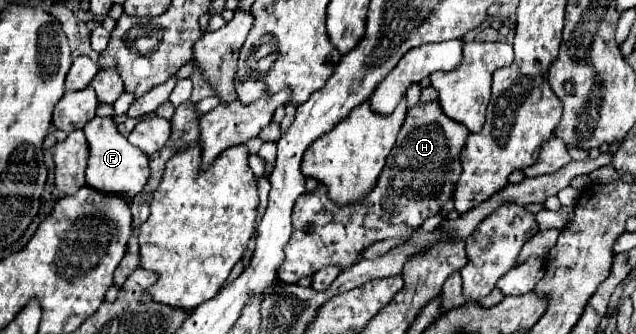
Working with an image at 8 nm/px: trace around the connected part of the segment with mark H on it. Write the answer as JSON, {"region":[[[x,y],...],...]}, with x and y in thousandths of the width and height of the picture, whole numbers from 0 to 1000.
{"region":[[[678,302],[671,314],[653,314],[640,332],[637,368],[624,404],[624,428],[615,446],[615,464],[608,470],[608,488],[602,500],[602,518],[593,542],[593,560],[564,608],[530,620],[514,590],[514,572],[508,554],[502,554],[489,578],[476,578],[461,620],[461,704],[454,728],[448,734],[448,781],[436,805],[436,835],[442,847],[467,847],[473,829],[489,829],[495,811],[527,793],[533,805],[546,805],[555,787],[561,787],[561,769],[586,728],[602,716],[643,716],[653,686],[659,686],[671,650],[681,650],[693,632],[693,620],[712,590],[715,548],[725,524],[725,488],[722,458],[731,434],[737,392],[725,368],[715,368],[697,344],[687,302]]]}

